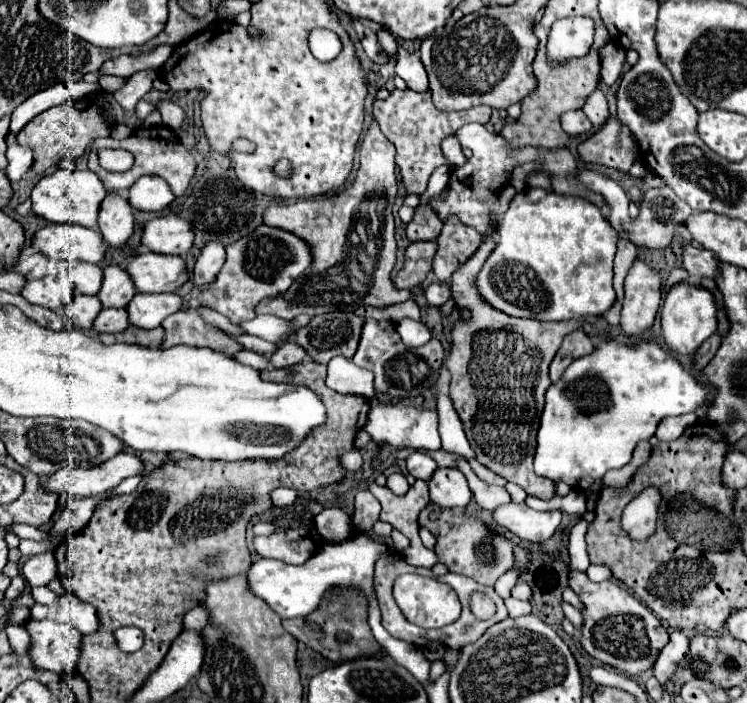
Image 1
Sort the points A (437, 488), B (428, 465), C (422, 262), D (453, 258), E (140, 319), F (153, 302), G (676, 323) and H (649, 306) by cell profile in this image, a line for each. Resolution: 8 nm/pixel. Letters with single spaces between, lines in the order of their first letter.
A
B
C
D
E F
G
H

